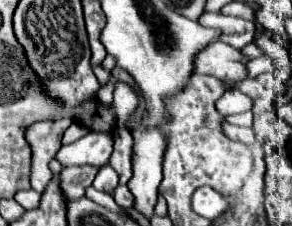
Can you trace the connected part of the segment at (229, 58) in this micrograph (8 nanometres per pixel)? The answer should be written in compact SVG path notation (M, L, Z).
M216 41L214 45L208 45L206 51L202 51L196 59L196 73L218 77L220 81L230 83L232 87L246 77L246 63L248 57L234 49L228 43Z

